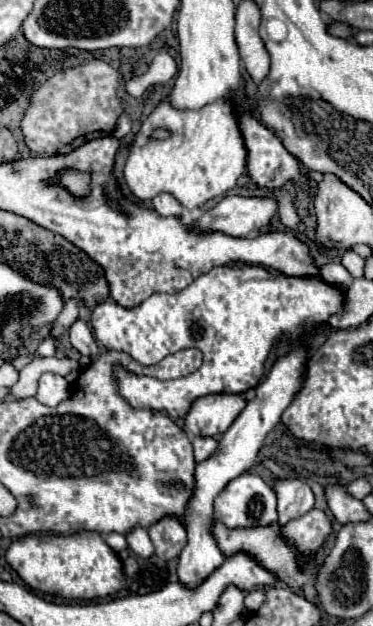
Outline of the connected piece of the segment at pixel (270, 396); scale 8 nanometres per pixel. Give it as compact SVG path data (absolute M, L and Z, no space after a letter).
M295 348L291 354L279 358L275 366L271 368L269 376L263 384L259 384L255 390L255 398L247 402L245 410L235 418L235 422L229 426L227 432L221 434L217 450L195 468L195 490L193 498L189 498L185 506L185 530L187 530L187 546L179 554L179 582L187 588L199 586L213 570L217 570L225 556L221 554L215 536L213 536L213 500L215 496L237 476L247 472L253 462L257 460L257 454L265 442L265 436L275 428L275 424L281 420L283 410L293 400L295 392L301 386L303 380L303 366L305 366L305 348Z

